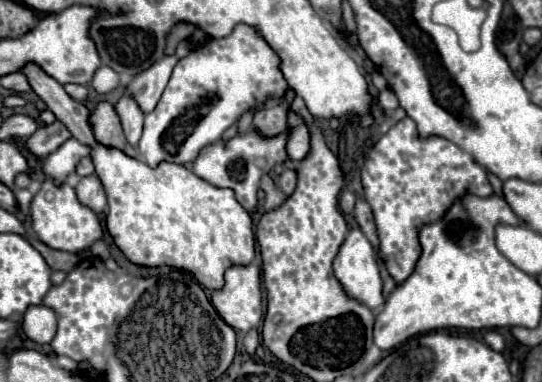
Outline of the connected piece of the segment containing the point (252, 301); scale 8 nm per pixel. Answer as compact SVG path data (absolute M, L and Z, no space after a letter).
M237 264L225 272L221 290L213 290L211 302L219 316L235 330L257 328L263 318L261 270L257 264Z

